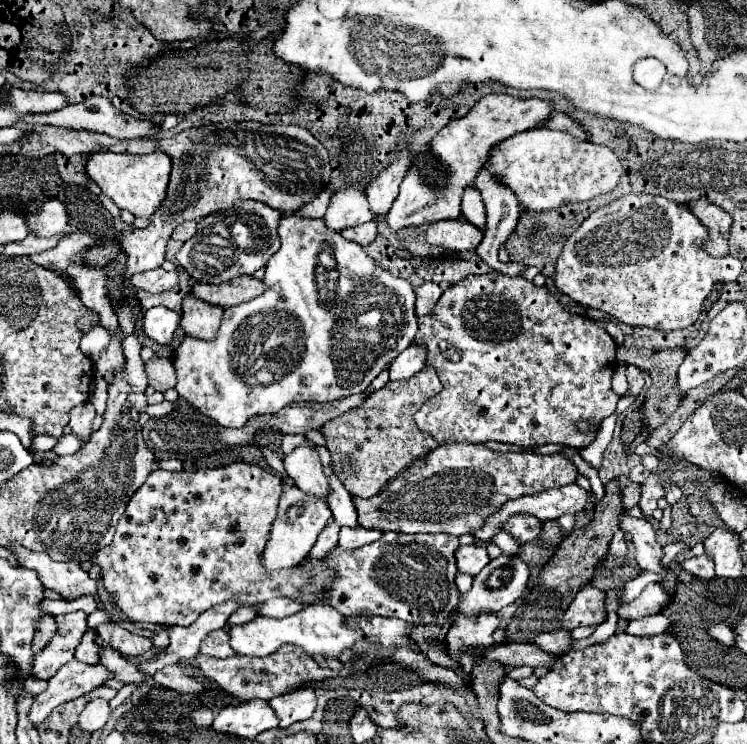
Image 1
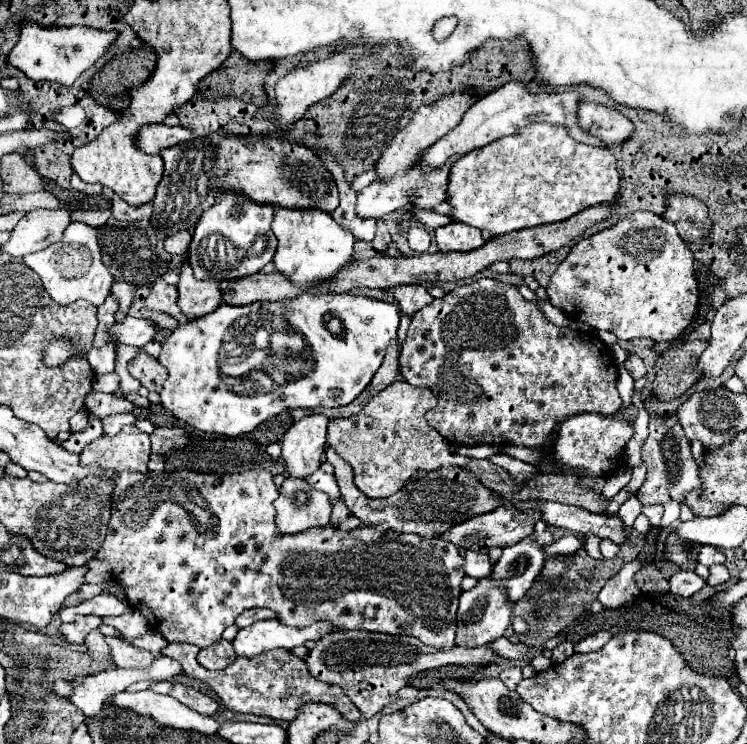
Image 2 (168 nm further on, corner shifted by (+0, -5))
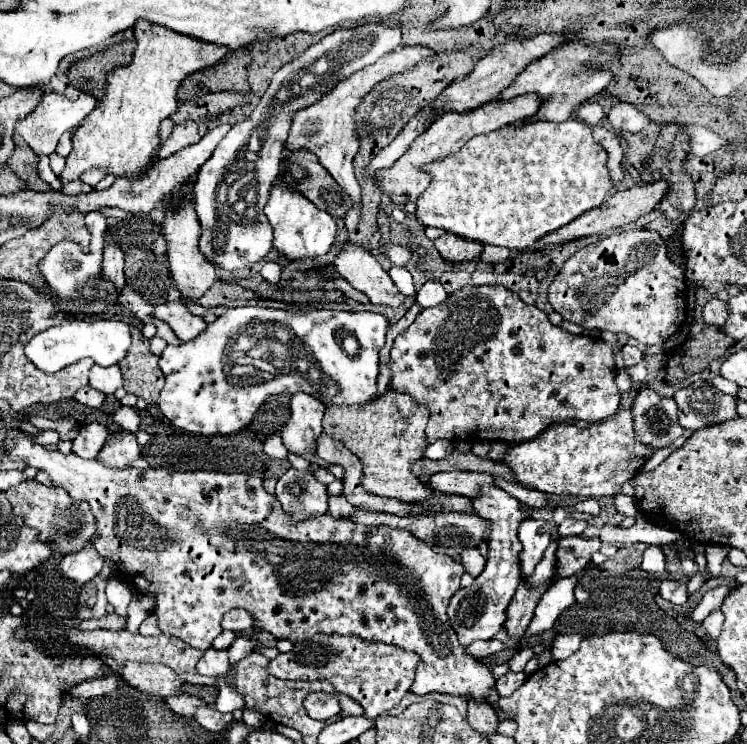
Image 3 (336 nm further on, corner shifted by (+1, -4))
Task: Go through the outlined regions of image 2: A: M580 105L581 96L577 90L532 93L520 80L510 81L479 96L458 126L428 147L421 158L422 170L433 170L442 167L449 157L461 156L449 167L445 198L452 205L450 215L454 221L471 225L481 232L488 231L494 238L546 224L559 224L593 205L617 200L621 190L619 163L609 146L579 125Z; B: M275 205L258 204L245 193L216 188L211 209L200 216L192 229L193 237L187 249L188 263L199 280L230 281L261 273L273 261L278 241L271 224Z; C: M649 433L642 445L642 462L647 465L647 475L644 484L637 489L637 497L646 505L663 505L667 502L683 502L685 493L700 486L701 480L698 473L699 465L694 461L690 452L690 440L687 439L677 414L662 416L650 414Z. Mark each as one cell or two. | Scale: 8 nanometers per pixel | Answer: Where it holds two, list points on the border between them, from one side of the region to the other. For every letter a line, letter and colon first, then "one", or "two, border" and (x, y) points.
A: two, border (603, 145), (580, 142), (560, 124), (535, 122), (461, 156)
B: one
C: one

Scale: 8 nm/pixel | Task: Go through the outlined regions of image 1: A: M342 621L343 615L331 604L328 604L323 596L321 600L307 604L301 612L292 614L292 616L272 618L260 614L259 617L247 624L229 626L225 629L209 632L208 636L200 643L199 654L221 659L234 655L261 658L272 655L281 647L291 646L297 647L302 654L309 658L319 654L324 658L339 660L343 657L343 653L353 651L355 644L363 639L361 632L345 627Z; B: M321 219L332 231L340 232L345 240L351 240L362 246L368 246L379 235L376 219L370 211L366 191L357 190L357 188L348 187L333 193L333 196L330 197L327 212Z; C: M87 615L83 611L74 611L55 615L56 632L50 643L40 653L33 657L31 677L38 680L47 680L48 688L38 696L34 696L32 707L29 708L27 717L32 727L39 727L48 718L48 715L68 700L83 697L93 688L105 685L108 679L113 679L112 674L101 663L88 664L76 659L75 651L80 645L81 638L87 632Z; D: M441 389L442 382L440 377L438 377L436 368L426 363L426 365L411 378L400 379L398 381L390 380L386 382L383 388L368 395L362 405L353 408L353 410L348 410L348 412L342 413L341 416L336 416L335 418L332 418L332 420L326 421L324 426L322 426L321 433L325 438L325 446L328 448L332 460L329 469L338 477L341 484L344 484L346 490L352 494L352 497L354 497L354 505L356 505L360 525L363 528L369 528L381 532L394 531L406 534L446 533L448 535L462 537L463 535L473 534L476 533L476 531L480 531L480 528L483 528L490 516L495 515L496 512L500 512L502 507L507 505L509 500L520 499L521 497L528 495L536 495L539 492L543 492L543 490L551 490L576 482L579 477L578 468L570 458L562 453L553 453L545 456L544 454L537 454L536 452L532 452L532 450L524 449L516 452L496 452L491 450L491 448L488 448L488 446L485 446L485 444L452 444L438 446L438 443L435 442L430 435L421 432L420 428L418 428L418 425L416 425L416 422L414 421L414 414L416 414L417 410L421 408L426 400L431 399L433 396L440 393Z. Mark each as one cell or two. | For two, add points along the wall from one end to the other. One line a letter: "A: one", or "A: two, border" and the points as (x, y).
A: two, border (226, 628), (229, 646), (235, 654)
B: two, border (374, 219), (372, 218), (364, 223), (347, 227), (340, 232)
C: two, border (74, 656), (64, 663), (48, 680)
D: two, border (438, 446), (430, 449), (422, 457), (414, 459), (370, 497), (354, 497)

